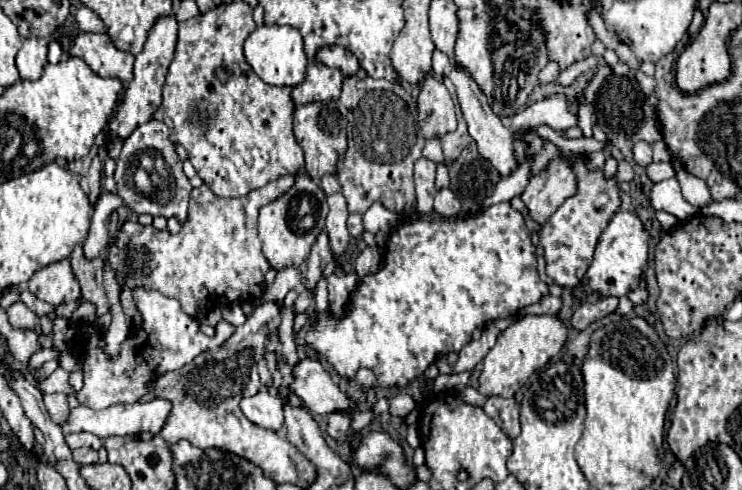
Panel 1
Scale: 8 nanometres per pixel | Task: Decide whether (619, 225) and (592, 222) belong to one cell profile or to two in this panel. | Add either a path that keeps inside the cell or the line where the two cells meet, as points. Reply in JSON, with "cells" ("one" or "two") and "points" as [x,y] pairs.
{"cells":"two","points":[[583,281],[587,269],[591,266],[599,237],[607,228],[613,215],[619,210]]}

